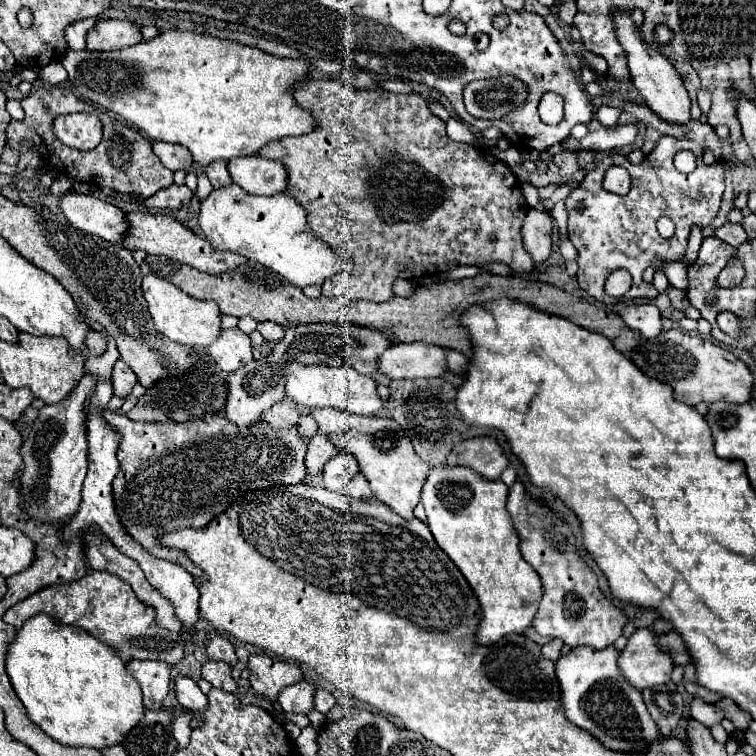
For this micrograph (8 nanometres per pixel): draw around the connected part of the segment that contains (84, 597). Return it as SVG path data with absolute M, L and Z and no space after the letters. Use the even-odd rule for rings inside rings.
M91 570L81 580L47 586L23 602L11 606L5 614L5 622L21 628L33 614L51 614L63 624L79 626L99 642L113 648L113 652L127 664L131 660L159 660L169 666L175 666L183 660L185 642L177 632L165 630L155 622L155 608L143 604L133 588L123 582L119 576L105 570Z

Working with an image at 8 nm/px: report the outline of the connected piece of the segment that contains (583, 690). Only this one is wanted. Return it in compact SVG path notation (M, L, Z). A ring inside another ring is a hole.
M577 646L569 654L561 656L555 662L555 674L561 690L559 702L567 720L595 736L605 748L625 754L639 754L641 750L653 746L663 734L653 722L641 692L619 674L617 658L619 652L613 646L603 650ZM625 738L631 742L625 744Z

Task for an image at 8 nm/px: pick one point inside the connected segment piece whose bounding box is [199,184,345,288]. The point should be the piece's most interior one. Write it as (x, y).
(273, 230)

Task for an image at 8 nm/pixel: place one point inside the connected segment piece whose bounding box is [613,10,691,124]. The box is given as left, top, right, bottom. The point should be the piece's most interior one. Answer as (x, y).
(663, 91)

